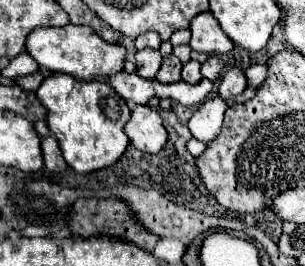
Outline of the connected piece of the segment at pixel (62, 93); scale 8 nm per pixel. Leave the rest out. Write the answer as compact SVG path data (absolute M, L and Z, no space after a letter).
M52 74L38 88L40 102L48 108L48 128L58 138L64 160L78 172L90 174L112 166L126 152L130 140L124 132L130 108L124 98L106 82L74 80L68 74Z

